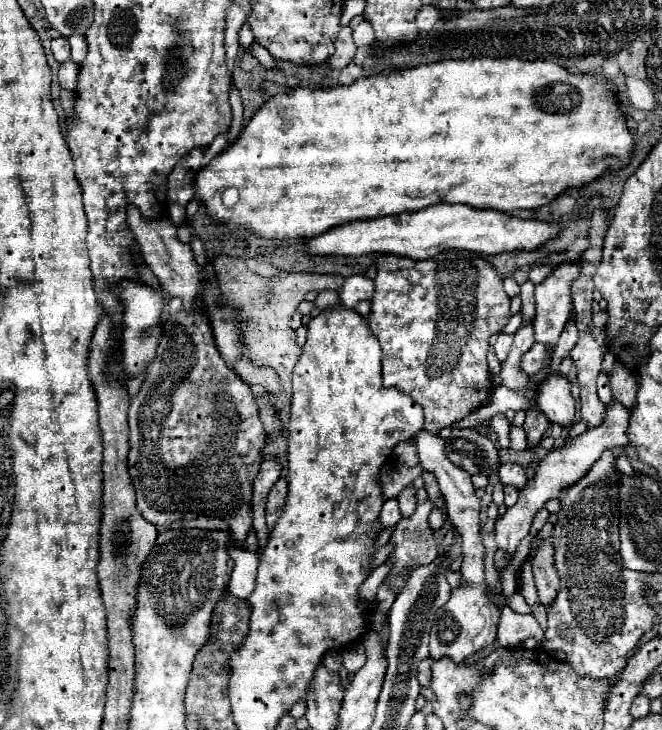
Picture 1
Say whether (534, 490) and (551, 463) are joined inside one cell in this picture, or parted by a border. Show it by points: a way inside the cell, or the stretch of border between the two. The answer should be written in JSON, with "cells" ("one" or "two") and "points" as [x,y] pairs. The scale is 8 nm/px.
{"cells":"one","points":[[540,480]]}

